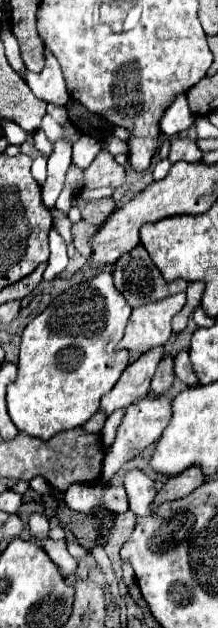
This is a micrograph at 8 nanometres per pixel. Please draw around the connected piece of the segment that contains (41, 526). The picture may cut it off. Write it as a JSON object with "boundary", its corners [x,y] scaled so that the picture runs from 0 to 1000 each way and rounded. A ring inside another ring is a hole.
{"boundary":[[[156,817],[156,820],[138,823],[128,836],[138,836],[138,846],[147,846],[147,858],[156,858],[156,861],[183,865],[183,861],[220,852],[229,830],[220,830],[211,820],[193,820],[193,817]]]}

